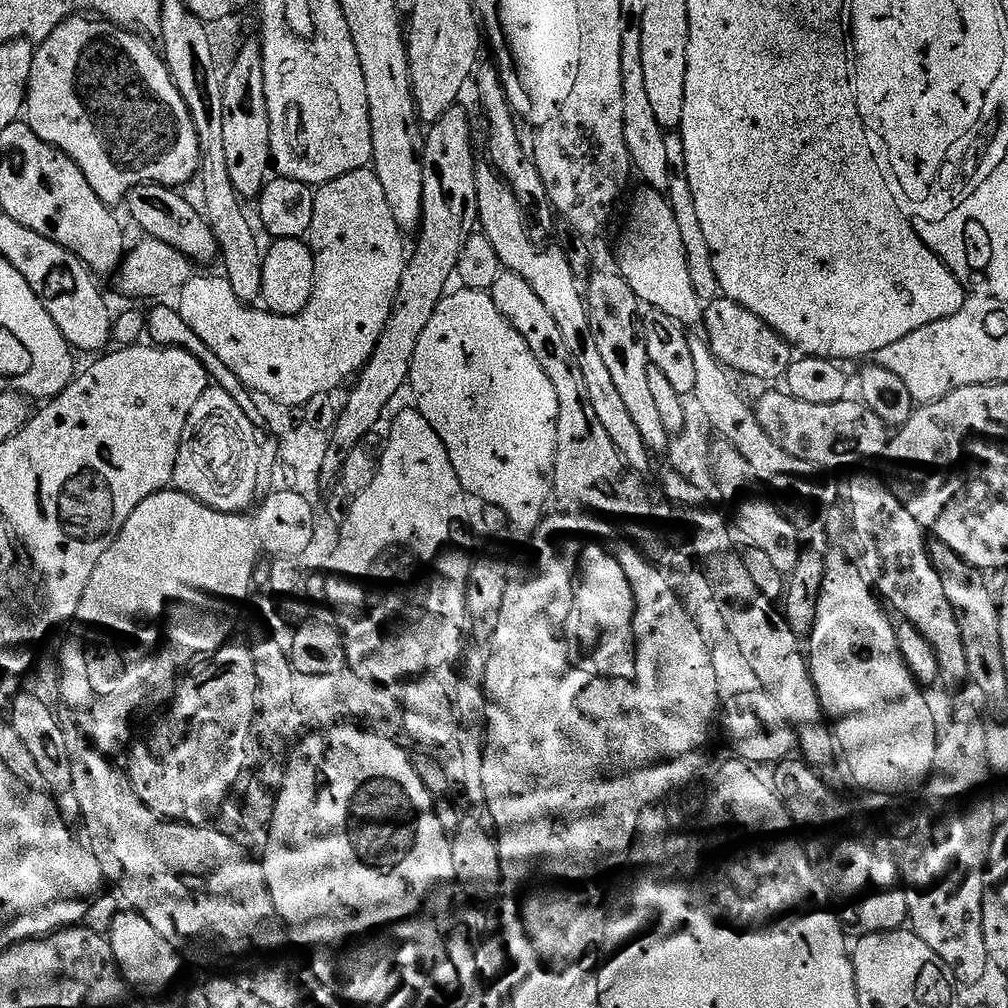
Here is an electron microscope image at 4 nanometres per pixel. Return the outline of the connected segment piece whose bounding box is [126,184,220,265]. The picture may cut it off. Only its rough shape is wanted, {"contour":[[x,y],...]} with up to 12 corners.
{"contour":[[139,184],[126,197],[145,237],[197,265],[220,247],[203,211],[175,187]]}

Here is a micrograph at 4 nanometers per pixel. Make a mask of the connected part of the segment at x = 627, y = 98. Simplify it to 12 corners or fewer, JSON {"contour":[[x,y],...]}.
{"contour":[[642,34],[622,38],[624,133],[633,169],[667,193],[666,129],[642,74]]}

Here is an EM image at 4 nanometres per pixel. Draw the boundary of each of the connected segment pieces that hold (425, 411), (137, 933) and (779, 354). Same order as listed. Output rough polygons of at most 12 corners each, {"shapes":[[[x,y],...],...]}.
{"shapes":[[[449,291],[415,411],[465,492],[531,534],[558,394],[487,291]],[[141,912],[106,929],[116,964],[141,997],[164,996],[181,953]],[[727,298],[702,312],[702,332],[725,369],[787,377],[792,345]]]}

